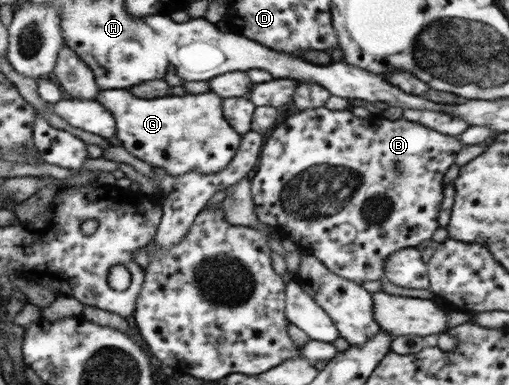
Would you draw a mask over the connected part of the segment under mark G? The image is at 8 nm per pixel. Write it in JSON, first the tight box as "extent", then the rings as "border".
{"extent":[95,89,243,177],"border":[[[101,89],[100,92],[95,96],[95,100],[102,103],[104,108],[111,110],[112,116],[115,118],[116,123],[116,138],[122,143],[123,148],[135,158],[142,160],[144,163],[148,163],[152,167],[159,167],[164,169],[166,173],[173,177],[178,177],[182,174],[188,174],[188,172],[198,172],[204,176],[212,176],[218,175],[222,171],[225,171],[227,167],[229,167],[230,162],[233,161],[234,156],[237,155],[237,152],[241,149],[241,144],[243,143],[243,135],[239,133],[237,129],[233,128],[233,125],[229,123],[225,119],[224,113],[224,100],[218,96],[215,92],[210,90],[206,91],[205,93],[199,94],[186,94],[186,95],[170,95],[170,96],[162,96],[162,97],[154,97],[152,100],[146,100],[146,97],[137,97],[134,96],[128,89],[110,89],[104,90]]]}

